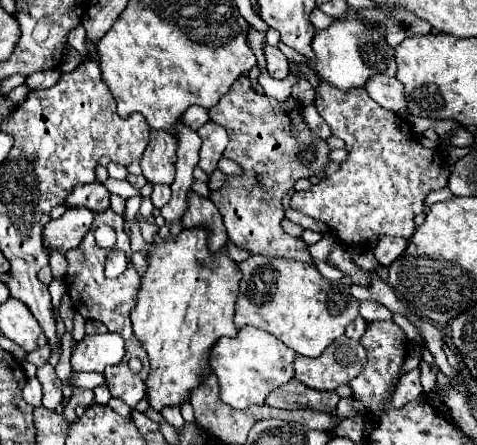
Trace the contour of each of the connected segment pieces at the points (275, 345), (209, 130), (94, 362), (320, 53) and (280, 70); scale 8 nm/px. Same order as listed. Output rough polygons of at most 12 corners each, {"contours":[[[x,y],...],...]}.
{"contours":[[[256,327],[210,353],[220,399],[262,405],[294,377],[294,355]],[[212,121],[198,129],[200,167],[212,175],[228,145],[222,125]],[[118,333],[86,335],[72,369],[102,373],[124,357]],[[334,19],[310,67],[342,91],[396,75],[380,25]],[[266,45],[268,73],[274,79],[288,77],[288,59],[276,47]]]}

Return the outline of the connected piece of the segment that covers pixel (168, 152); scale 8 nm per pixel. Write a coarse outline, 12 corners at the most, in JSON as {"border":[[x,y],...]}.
{"border":[[150,131],[142,157],[148,183],[172,185],[178,143]]}

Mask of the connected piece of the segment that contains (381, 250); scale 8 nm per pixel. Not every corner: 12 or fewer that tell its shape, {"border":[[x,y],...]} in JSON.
{"border":[[382,237],[374,257],[388,267],[406,249],[406,239]]}

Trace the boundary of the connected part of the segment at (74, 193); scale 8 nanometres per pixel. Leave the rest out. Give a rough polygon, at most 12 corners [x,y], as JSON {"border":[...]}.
{"border":[[98,181],[78,185],[64,205],[102,213],[110,207],[110,193]]}

